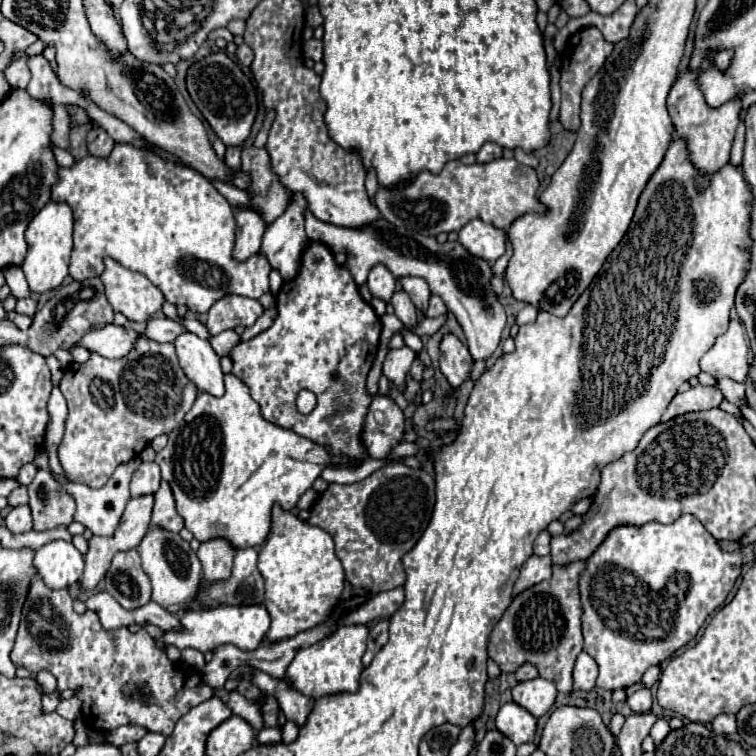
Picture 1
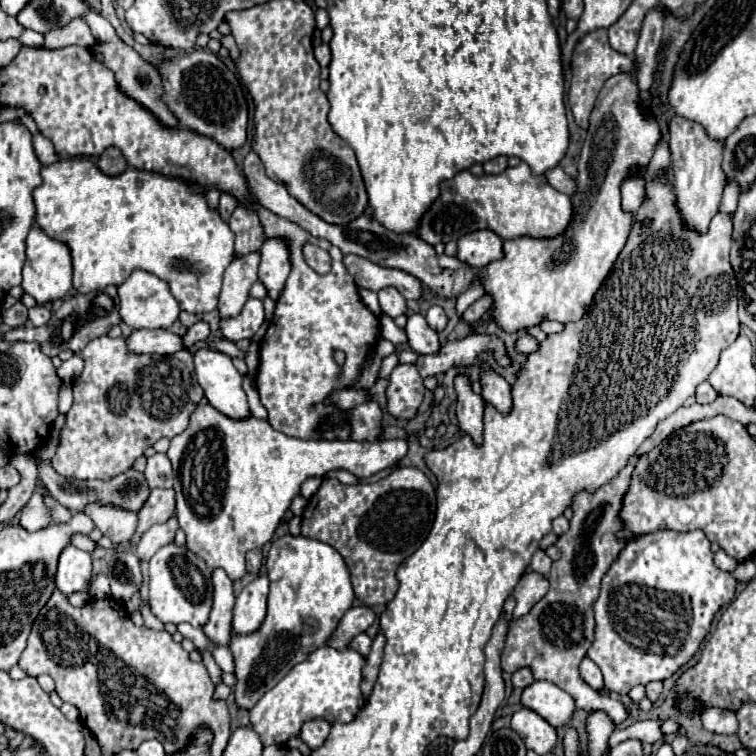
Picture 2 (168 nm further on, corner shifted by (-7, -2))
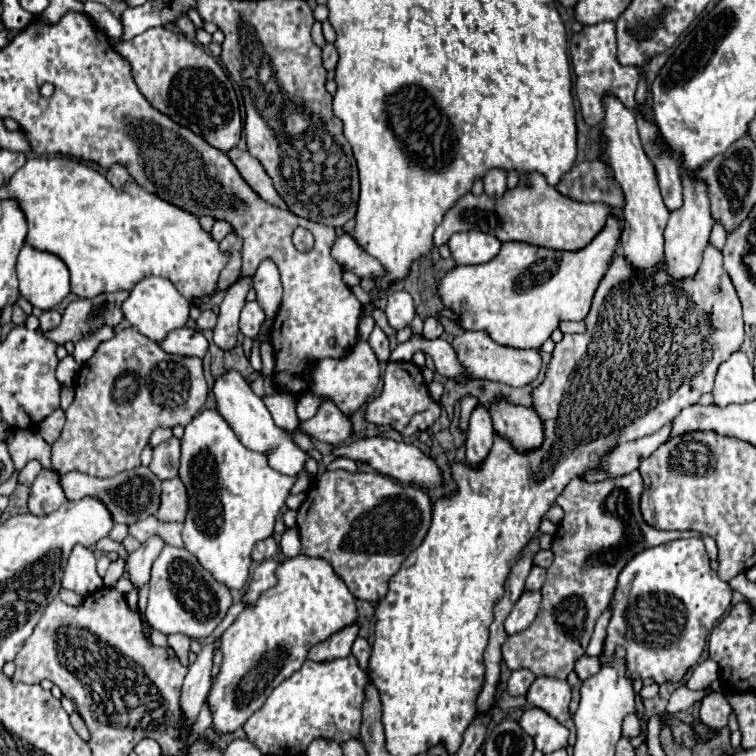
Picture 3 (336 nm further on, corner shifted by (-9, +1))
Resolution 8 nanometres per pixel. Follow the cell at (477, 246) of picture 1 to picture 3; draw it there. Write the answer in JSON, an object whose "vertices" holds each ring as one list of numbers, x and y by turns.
{"vertices":[[463,231,453,233,447,241,451,249,451,257,457,265,477,265,491,261,499,249,501,243,497,237,483,233,483,231]]}

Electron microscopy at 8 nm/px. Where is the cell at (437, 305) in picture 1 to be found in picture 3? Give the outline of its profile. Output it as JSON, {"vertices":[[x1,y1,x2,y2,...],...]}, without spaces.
{"vertices":[[437,317,425,319,423,337,427,337,427,339,437,339,437,337,441,337,441,333,443,333,443,327,441,327,441,323,437,321]]}

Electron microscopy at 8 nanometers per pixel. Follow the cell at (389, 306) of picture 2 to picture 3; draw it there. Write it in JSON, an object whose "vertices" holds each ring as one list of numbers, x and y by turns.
{"vertices":[[393,291,387,295,387,309,385,309,387,321,395,331,401,331,411,325,415,317,413,299,407,291]]}

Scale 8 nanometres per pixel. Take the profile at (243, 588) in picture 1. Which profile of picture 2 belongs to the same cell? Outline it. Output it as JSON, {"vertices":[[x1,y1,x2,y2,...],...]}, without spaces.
{"vertices":[[251,550,247,554,247,572,249,574,259,574,261,566,263,566,263,554,261,554,261,550]]}

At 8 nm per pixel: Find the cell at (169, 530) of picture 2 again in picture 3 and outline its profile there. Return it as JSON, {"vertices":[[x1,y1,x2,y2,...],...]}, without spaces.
{"vertices":[[149,537,137,551,133,551,127,559,127,571,129,571,129,581,135,587,141,587,149,581,149,571,155,561,155,557,161,553,165,547,165,541,161,537]]}

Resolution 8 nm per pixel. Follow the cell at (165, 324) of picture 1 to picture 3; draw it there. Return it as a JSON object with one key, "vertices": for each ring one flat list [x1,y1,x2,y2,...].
{"vertices":[[205,309,205,311,201,313,201,317,197,319,197,329,201,329,201,331,213,329,215,323,217,323,217,315,215,315,211,309]]}

